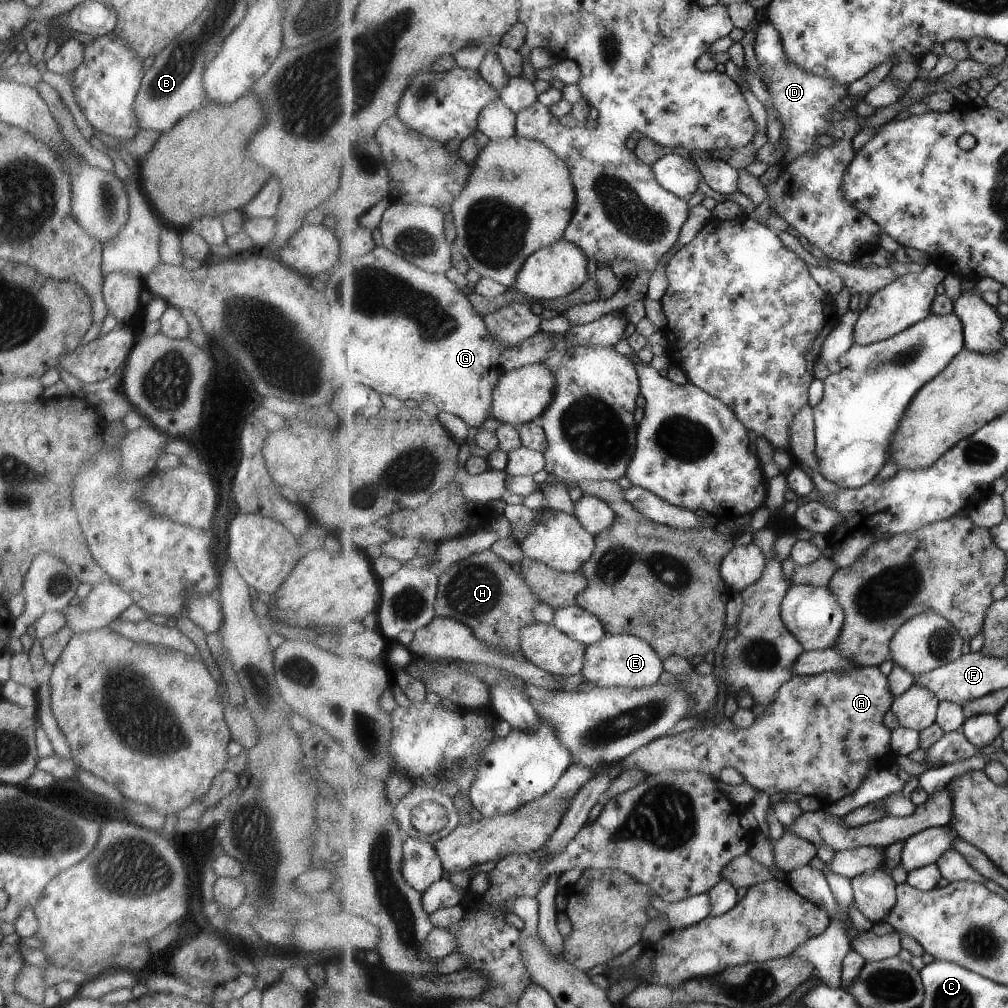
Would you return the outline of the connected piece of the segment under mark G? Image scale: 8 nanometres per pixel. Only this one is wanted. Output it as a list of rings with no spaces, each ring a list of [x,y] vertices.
[[[379,244],[371,253],[364,256],[349,258],[341,256],[336,263],[336,266],[323,277],[321,292],[327,300],[327,306],[329,306],[329,330],[331,334],[325,334],[325,340],[321,344],[327,346],[327,358],[333,360],[330,369],[339,380],[343,380],[342,383],[363,382],[365,386],[377,390],[379,394],[393,394],[401,400],[413,400],[421,405],[422,402],[430,401],[437,406],[440,411],[452,413],[459,419],[462,419],[467,426],[480,428],[481,424],[490,418],[491,406],[493,406],[493,388],[497,386],[497,382],[501,380],[501,376],[509,370],[515,370],[519,366],[527,366],[527,364],[543,364],[543,360],[549,358],[549,352],[555,348],[555,338],[547,332],[537,332],[535,336],[527,338],[525,342],[521,342],[519,346],[515,348],[505,348],[503,342],[499,342],[497,338],[493,338],[487,326],[483,316],[478,312],[475,312],[475,306],[471,304],[469,297],[453,280],[449,280],[445,274],[433,274],[422,270],[415,266],[415,264],[409,263],[407,260],[393,254],[391,250],[381,246]]]

